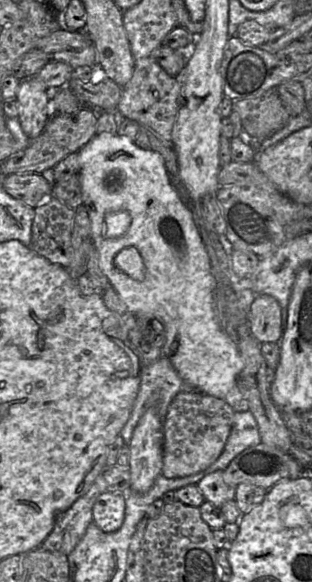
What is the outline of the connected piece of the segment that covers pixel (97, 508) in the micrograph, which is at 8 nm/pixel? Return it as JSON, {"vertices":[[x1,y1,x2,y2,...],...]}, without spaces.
{"vertices":[[107,490,93,505,93,522,106,533,115,532,123,524,125,506,125,492]]}

